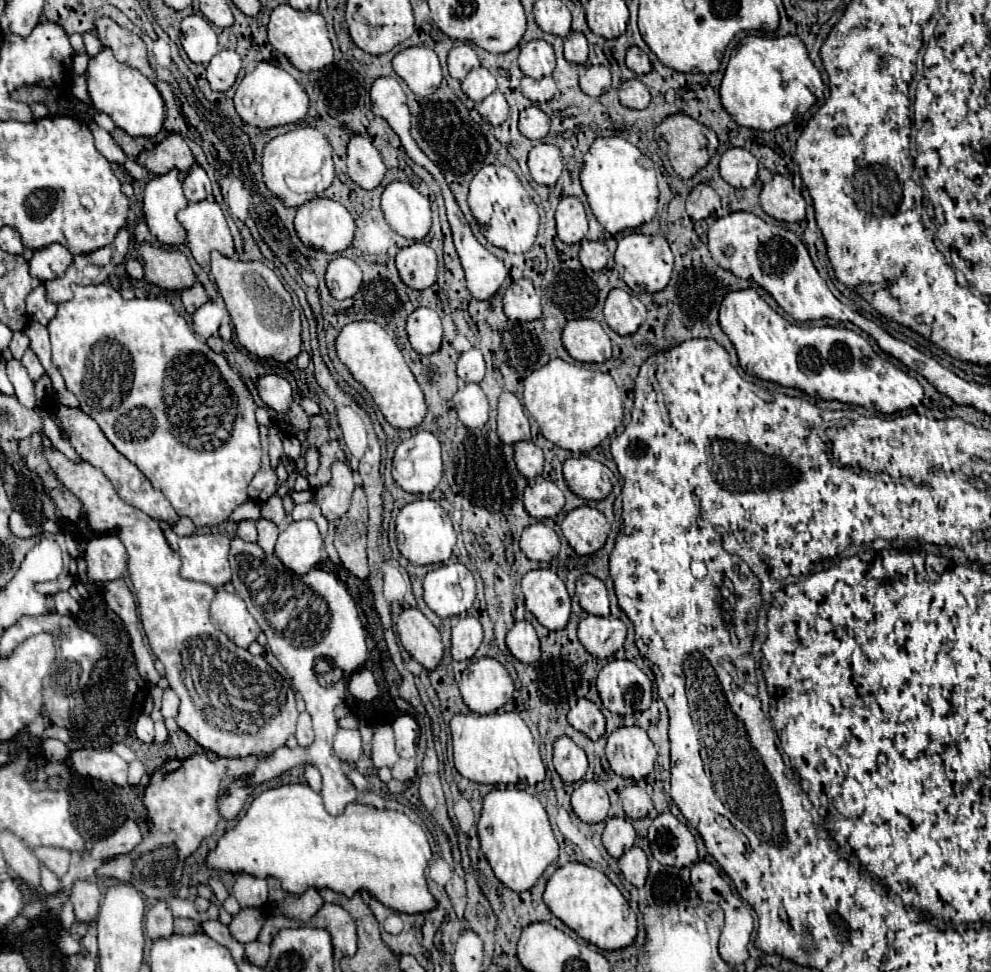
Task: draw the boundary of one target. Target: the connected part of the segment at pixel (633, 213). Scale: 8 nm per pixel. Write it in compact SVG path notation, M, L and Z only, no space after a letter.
M597 138L591 144L581 170L581 186L587 194L591 212L595 214L599 224L611 234L651 222L657 214L659 190L653 162L625 138Z

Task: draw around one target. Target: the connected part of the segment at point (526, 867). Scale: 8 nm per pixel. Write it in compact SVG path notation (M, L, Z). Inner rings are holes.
M517 787L493 788L483 798L477 834L481 852L485 854L495 876L515 892L529 890L545 868L559 856L559 844L553 836L545 808L535 796Z

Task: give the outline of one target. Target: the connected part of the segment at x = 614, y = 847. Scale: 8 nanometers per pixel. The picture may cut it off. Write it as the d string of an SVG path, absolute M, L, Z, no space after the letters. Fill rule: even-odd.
M609 818L603 830L603 846L613 856L619 858L635 842L635 830L627 818Z

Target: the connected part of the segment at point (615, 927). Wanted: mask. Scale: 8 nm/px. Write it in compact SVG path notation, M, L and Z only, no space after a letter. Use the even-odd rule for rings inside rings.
M567 862L549 878L543 900L549 910L583 940L603 950L621 950L637 936L637 916L619 888L601 872L583 862Z

